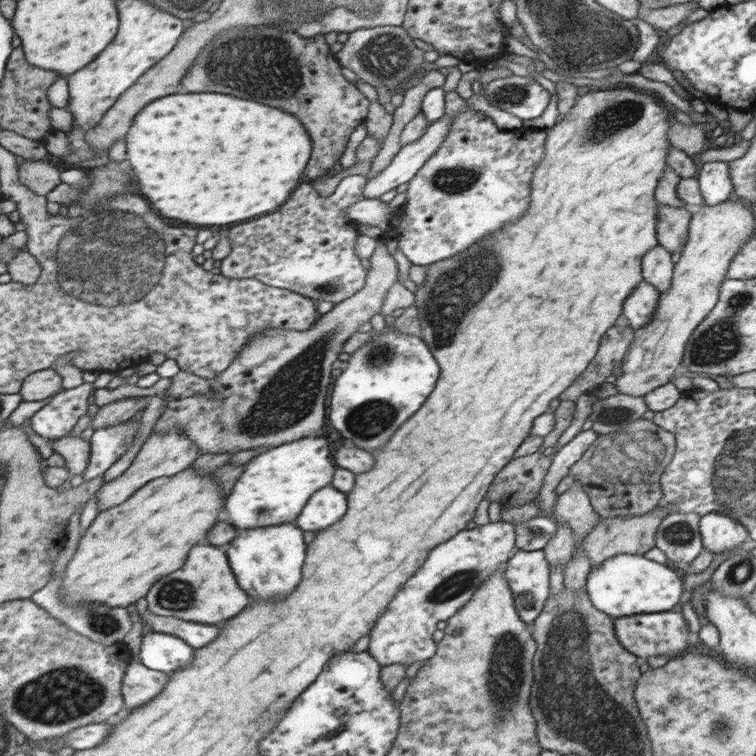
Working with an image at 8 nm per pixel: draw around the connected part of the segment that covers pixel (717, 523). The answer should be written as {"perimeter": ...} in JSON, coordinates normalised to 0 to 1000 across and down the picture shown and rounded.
{"perimeter":[[[948,677],[933,680],[923,690],[925,708],[929,709],[929,725],[940,733],[950,733],[980,720],[988,712],[988,698],[970,690],[967,685],[948,683]]]}

